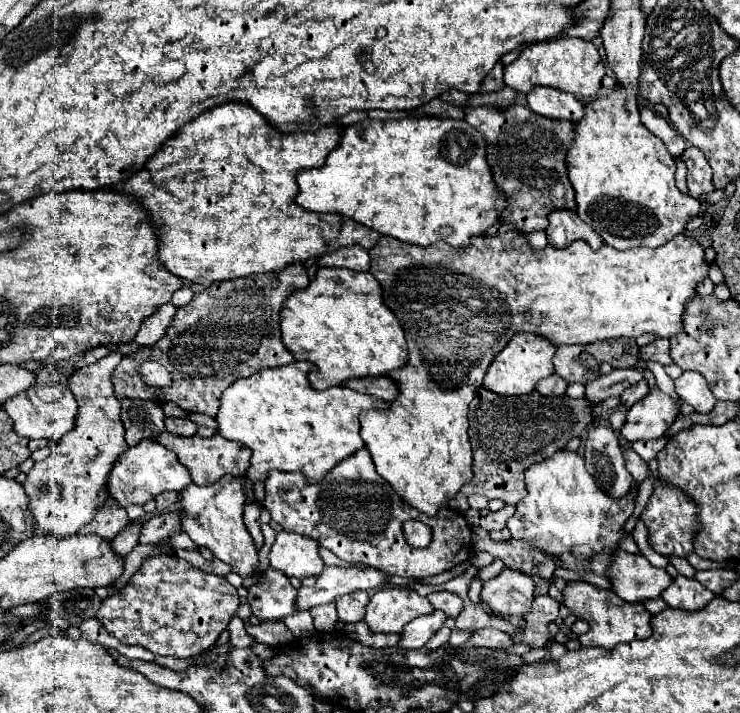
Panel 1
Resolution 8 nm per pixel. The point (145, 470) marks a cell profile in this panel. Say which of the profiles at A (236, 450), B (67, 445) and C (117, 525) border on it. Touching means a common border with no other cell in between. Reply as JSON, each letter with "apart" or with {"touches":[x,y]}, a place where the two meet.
{"A":{"touches":[177,456]},"B":{"touches":[112,470]},"C":{"touches":[117,503]}}

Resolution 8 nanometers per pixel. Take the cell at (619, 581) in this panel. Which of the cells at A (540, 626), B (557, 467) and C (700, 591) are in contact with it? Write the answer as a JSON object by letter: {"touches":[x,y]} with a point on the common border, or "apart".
{"A":"apart","B":{"touches":[612,562]},"C":{"touches":[666,588]}}

